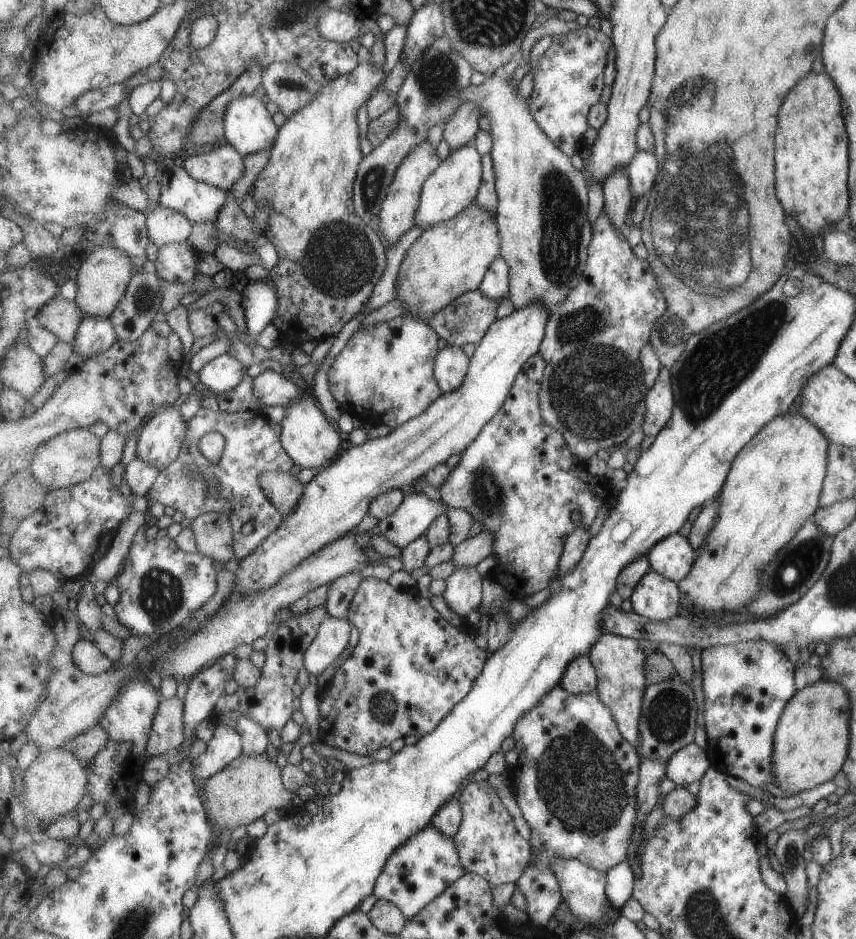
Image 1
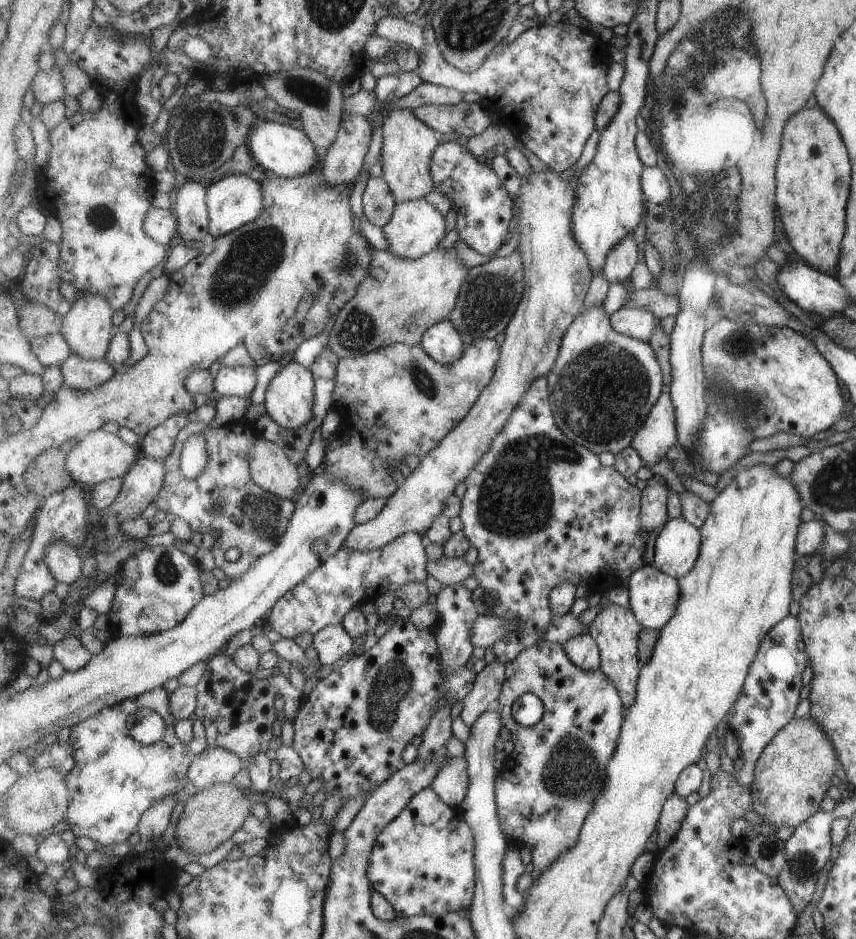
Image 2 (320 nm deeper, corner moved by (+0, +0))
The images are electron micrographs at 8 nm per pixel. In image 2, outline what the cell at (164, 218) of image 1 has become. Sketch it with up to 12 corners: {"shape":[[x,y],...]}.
{"shape":[[151,207],[144,228],[170,247],[178,238],[173,211]]}

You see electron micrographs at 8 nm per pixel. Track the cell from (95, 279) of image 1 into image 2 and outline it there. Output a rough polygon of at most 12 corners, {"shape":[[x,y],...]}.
{"shape":[[80,295],[62,330],[86,359],[105,359],[116,333],[106,297]]}

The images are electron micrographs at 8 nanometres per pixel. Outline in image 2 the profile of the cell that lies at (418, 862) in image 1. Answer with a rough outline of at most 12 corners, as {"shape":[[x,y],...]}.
{"shape":[[432,786],[368,868],[397,918],[471,910],[476,838]]}

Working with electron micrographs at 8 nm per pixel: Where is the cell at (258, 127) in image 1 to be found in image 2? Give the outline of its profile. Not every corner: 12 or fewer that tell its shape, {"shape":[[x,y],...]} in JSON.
{"shape":[[259,118],[246,142],[258,168],[300,177],[320,162],[314,140]]}

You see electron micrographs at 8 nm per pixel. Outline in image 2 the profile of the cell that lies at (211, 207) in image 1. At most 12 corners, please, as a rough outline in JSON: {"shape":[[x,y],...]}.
{"shape":[[245,173],[211,184],[217,239],[261,216],[261,180]]}

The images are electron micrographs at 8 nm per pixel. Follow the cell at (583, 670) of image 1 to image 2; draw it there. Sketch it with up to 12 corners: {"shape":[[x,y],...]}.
{"shape":[[587,632],[565,644],[567,656],[579,668],[602,668],[602,652]]}

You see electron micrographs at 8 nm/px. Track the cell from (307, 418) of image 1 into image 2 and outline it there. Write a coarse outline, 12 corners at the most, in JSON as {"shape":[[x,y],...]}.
{"shape":[[297,361],[270,380],[267,413],[285,428],[314,415],[314,372]]}

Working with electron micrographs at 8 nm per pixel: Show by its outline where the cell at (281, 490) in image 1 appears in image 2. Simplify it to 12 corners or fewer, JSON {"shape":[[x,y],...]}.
{"shape":[[259,435],[249,460],[254,481],[284,499],[301,480],[286,449]]}

